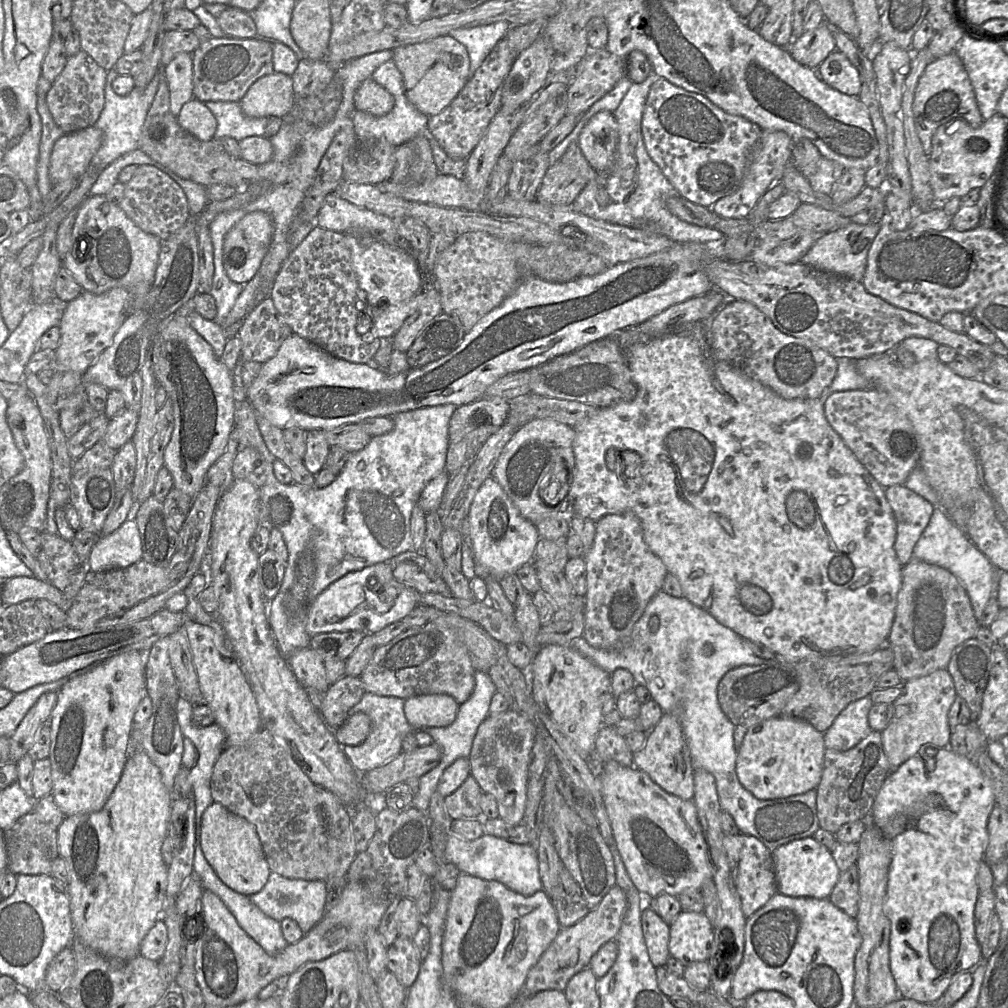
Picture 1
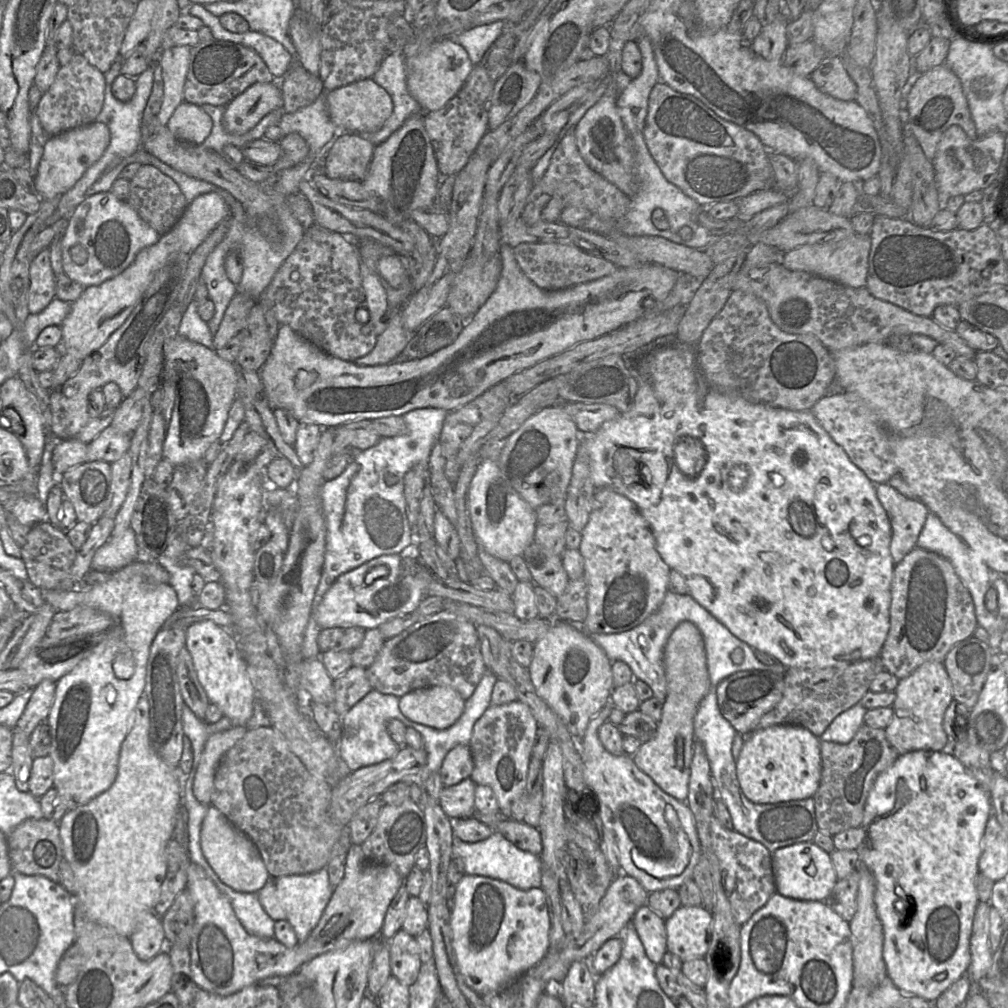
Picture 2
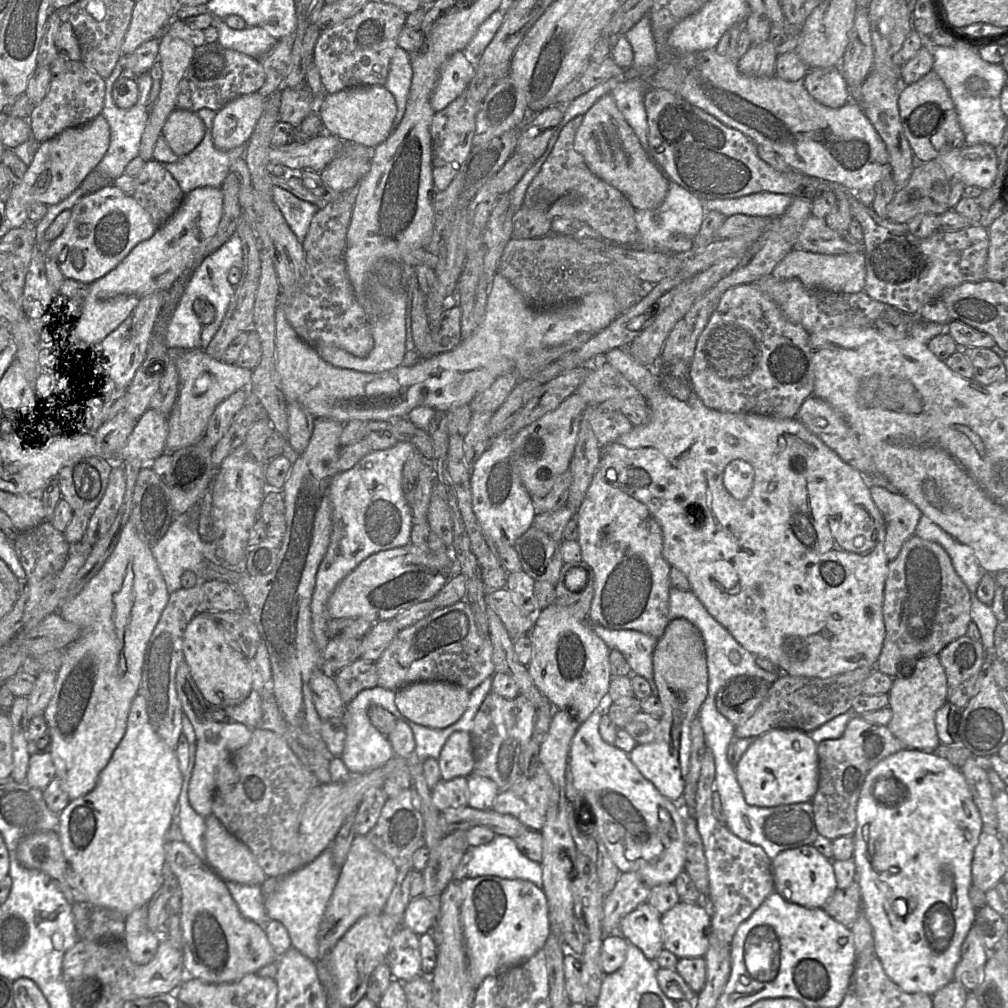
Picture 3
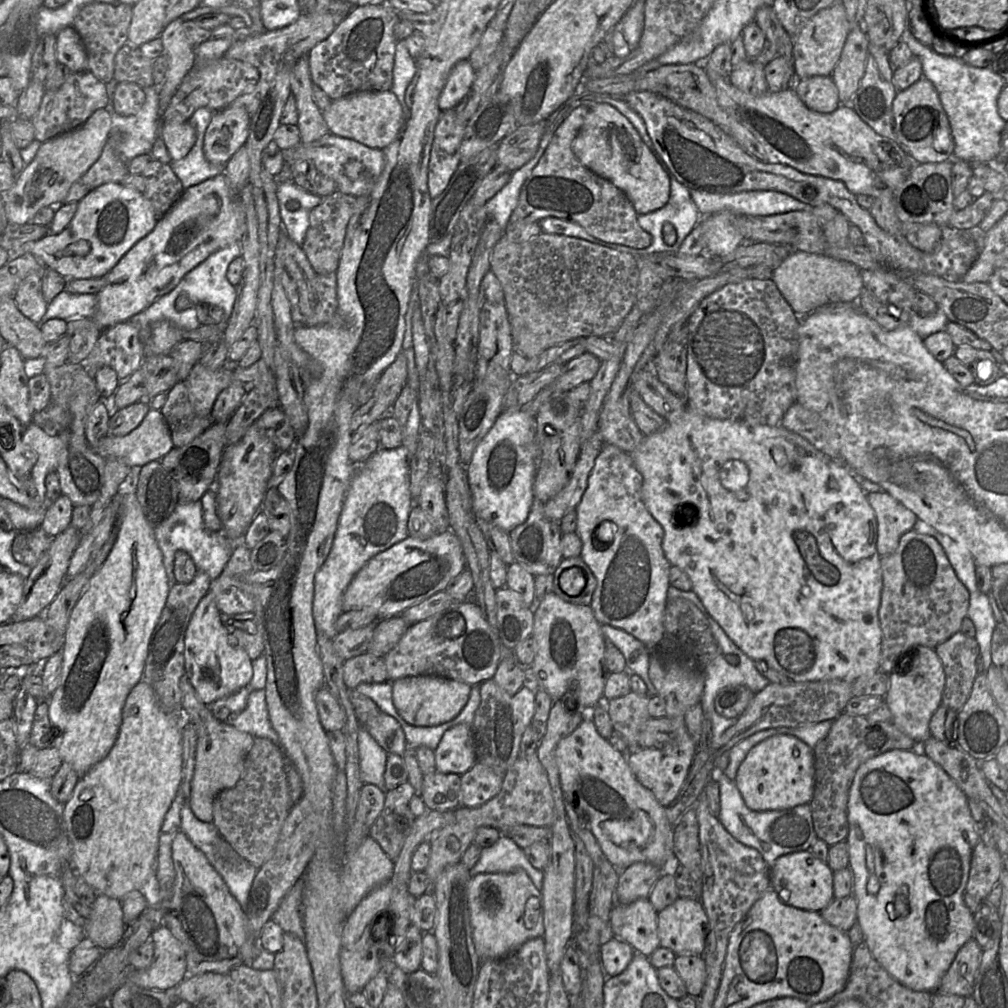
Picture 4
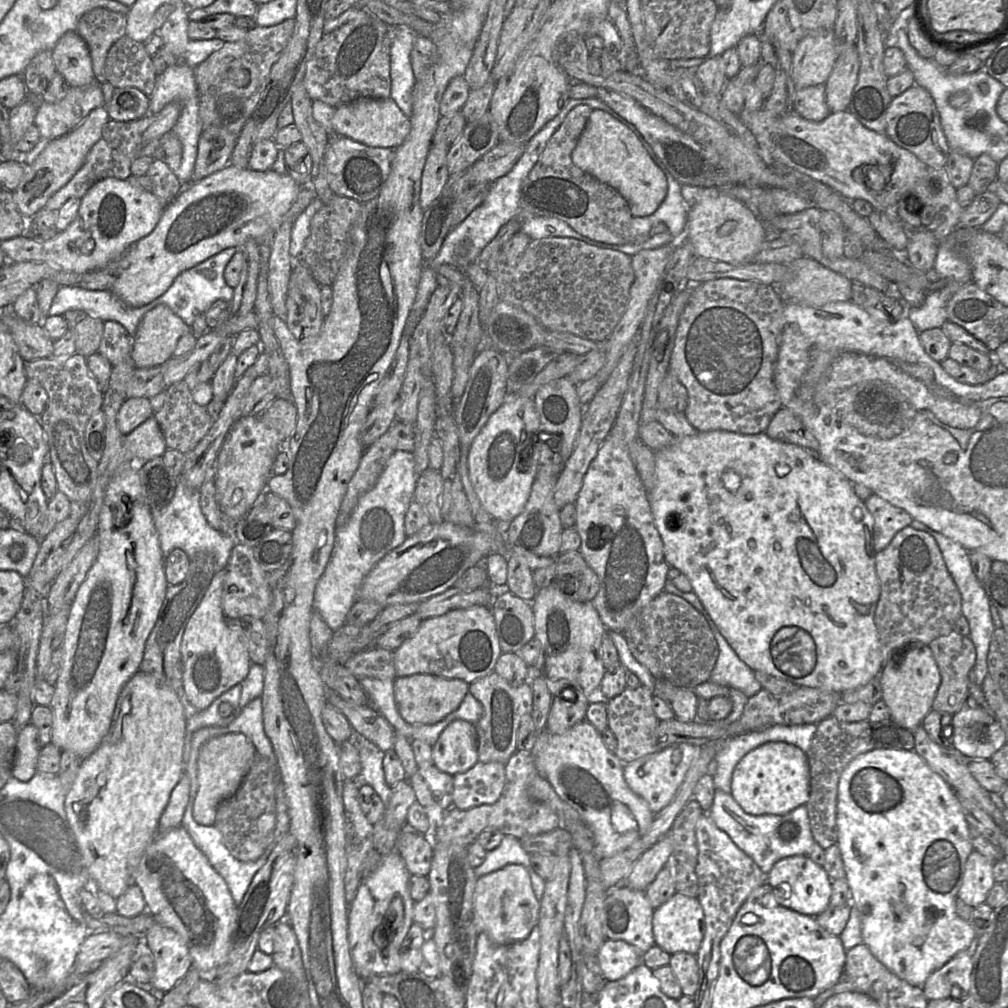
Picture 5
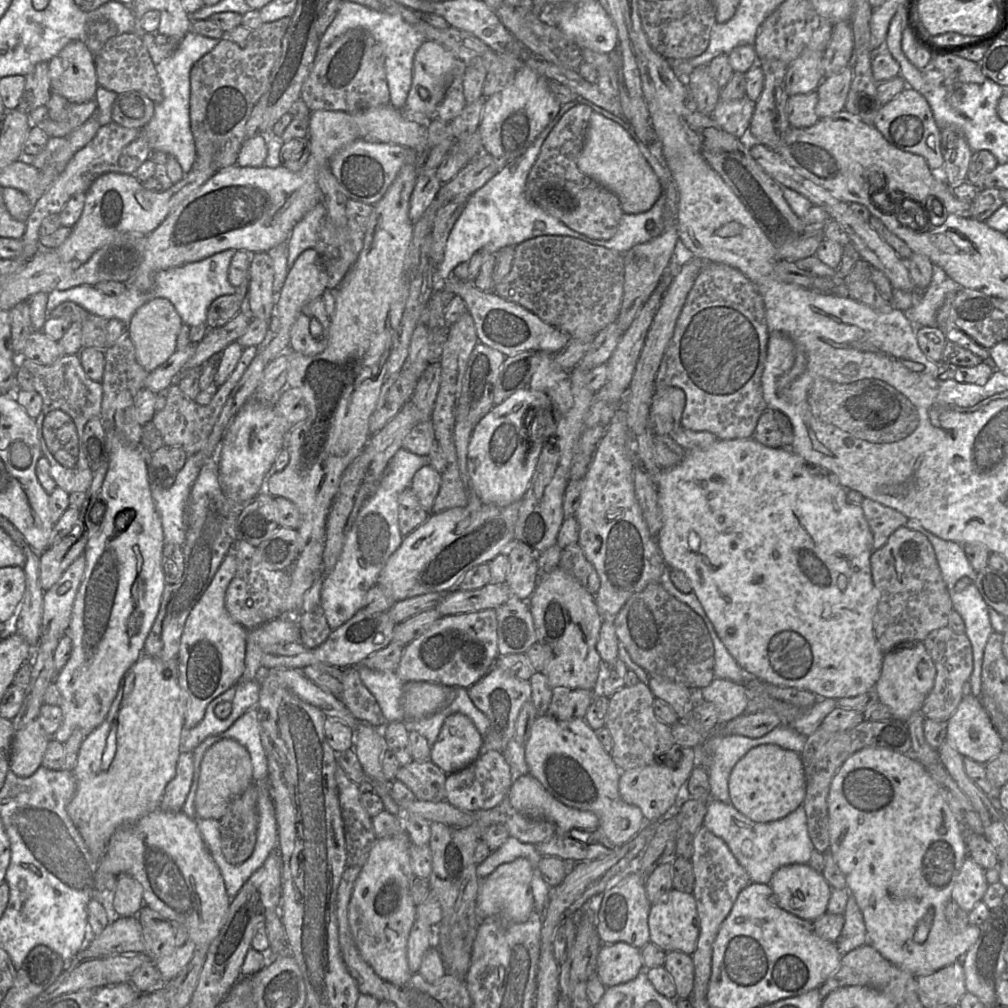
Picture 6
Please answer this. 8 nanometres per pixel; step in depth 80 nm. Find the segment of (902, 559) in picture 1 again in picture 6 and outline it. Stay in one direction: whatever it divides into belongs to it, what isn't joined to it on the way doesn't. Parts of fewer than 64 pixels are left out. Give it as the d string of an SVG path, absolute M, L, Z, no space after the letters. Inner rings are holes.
M864 498L860 506L873 535L874 550L881 548L889 536L908 521L901 512L869 498Z

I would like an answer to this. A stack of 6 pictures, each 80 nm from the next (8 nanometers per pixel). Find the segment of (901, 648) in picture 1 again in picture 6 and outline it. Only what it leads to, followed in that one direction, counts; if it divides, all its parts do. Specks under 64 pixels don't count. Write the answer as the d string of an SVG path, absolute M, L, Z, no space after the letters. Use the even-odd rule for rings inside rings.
M905 525L896 529L887 542L870 556L873 583L880 592L877 612L874 616L874 635L881 651L885 654L897 649L901 641L922 641L928 634L941 627L948 627L953 604L943 580L936 554L931 542L922 533Z

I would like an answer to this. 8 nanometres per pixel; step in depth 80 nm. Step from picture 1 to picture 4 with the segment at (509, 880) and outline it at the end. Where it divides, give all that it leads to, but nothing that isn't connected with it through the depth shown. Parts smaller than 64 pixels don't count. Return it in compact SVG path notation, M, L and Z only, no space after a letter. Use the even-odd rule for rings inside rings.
M501 835L495 844L482 848L480 858L470 869L471 876L481 873L510 873L523 869L538 890L542 890L543 871L536 869L514 840Z

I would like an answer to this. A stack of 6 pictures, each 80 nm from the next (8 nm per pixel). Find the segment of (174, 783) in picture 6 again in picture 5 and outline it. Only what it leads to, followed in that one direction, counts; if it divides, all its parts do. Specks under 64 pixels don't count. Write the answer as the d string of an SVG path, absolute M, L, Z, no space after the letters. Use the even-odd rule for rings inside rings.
M183 773L174 787L169 802L159 821L158 834L182 826L182 819L189 800L191 781L187 773Z

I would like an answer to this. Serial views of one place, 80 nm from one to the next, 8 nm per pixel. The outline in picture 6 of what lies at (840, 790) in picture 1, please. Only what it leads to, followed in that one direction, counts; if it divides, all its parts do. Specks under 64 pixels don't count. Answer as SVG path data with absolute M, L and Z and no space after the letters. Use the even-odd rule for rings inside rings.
M896 717L873 721L868 718L855 727L842 732L827 732L819 726L810 736L800 753L806 778L806 794L802 805L805 808L809 837L814 849L827 853L830 846L828 829L828 794L830 784L843 763L863 748L882 748L894 752L911 753L911 738L906 723Z

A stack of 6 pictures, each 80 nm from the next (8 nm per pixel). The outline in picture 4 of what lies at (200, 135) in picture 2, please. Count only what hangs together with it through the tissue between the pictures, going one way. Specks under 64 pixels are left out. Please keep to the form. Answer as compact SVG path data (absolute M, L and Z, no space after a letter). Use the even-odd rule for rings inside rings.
M162 121L160 127L162 137L172 162L183 159L196 141L196 132L188 122Z

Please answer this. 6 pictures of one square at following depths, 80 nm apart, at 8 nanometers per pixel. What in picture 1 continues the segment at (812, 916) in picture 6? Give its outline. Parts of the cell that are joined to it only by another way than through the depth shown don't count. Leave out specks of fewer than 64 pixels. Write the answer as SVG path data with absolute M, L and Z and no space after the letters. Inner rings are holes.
M814 836L783 844L772 854L777 892L783 895L826 899L839 879L840 870L831 851L815 840Z

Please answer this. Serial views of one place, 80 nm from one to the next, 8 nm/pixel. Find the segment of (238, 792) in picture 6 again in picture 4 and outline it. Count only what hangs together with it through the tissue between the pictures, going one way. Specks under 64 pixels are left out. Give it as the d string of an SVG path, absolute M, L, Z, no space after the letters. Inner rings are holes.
M186 674L180 680L180 689L182 706L197 732L196 763L191 783L190 805L200 821L213 823L214 800L219 792L234 787L239 781L245 758L253 746L254 737L214 717L210 706L202 702Z

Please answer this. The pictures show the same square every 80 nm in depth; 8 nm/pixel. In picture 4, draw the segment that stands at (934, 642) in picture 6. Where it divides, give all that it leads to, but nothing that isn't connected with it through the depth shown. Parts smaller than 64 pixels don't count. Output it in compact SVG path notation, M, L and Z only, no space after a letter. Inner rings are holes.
M959 631L938 644L934 650L941 660L946 677L941 705L959 711L969 698L977 674L984 671L980 662L979 645L974 637L968 637Z

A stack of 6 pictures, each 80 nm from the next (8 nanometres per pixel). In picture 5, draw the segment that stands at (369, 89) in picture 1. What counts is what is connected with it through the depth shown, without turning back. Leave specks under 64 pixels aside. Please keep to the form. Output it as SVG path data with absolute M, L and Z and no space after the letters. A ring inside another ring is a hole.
M359 98L335 108L332 126L336 135L346 136L371 147L393 148L400 146L411 130L406 117L392 98Z

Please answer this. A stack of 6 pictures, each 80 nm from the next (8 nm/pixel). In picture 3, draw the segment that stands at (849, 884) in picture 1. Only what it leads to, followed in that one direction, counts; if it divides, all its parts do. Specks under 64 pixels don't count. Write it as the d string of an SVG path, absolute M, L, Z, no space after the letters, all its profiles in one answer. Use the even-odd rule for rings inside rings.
M857 881L845 889L836 889L822 909L851 930L861 910L860 887Z

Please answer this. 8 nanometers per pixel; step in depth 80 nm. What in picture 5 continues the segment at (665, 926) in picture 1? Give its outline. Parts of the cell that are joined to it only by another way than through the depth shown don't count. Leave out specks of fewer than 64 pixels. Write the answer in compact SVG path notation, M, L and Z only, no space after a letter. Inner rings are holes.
M624 882L609 890L603 908L602 929L606 940L623 940L644 953L655 945L653 935L653 912L646 892L636 890Z

